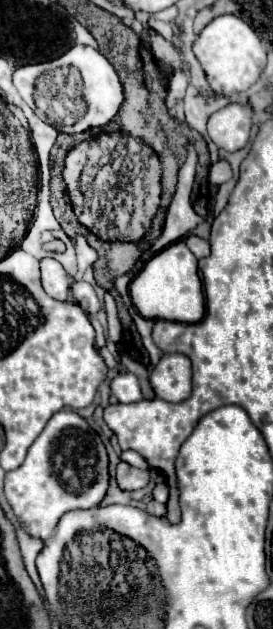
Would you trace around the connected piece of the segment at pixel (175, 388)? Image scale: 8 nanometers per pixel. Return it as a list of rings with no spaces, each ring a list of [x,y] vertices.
[[[164,354],[150,374],[150,384],[158,398],[182,402],[192,392],[192,364],[184,354]]]

